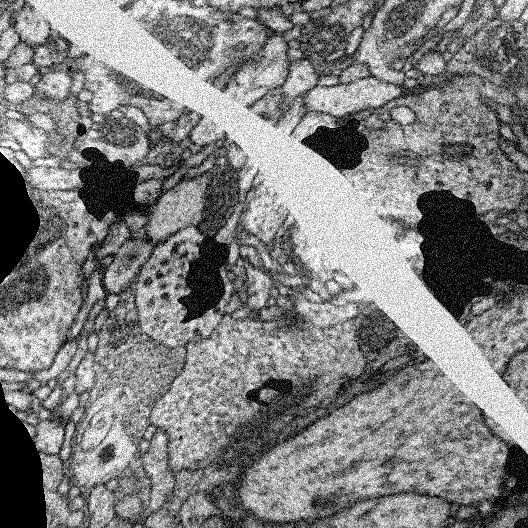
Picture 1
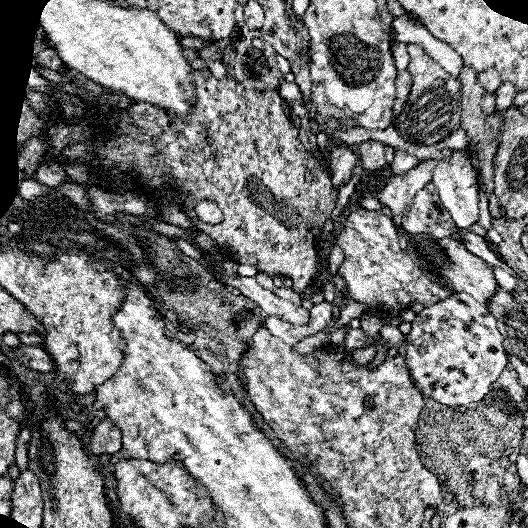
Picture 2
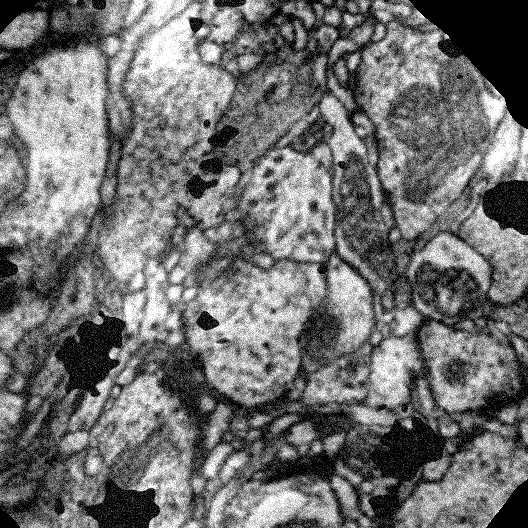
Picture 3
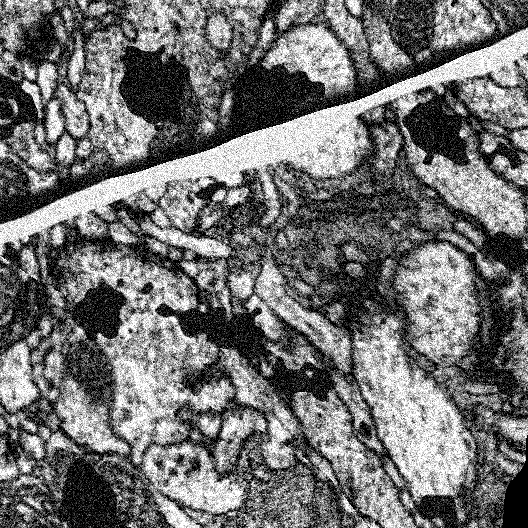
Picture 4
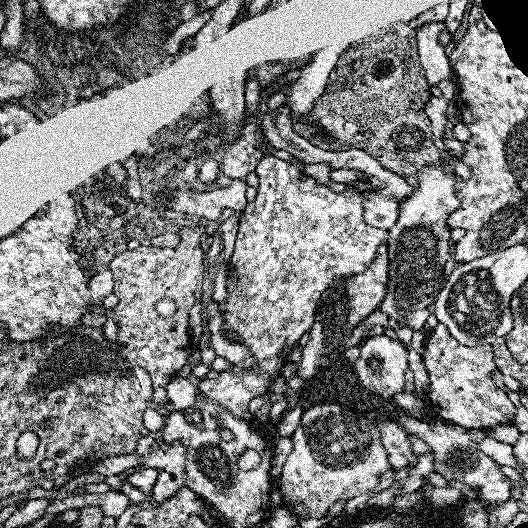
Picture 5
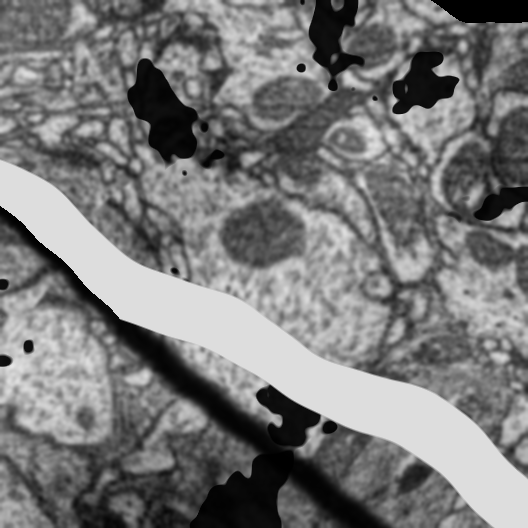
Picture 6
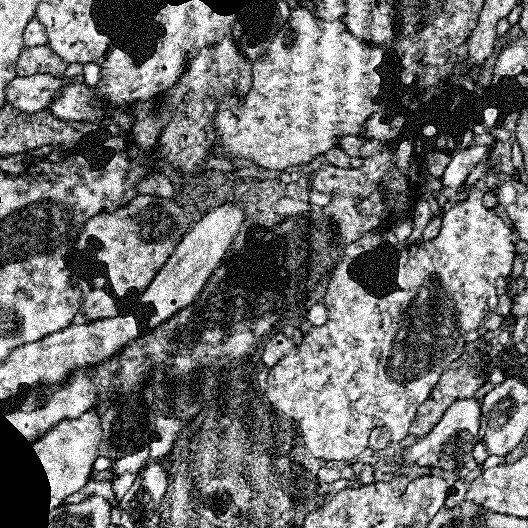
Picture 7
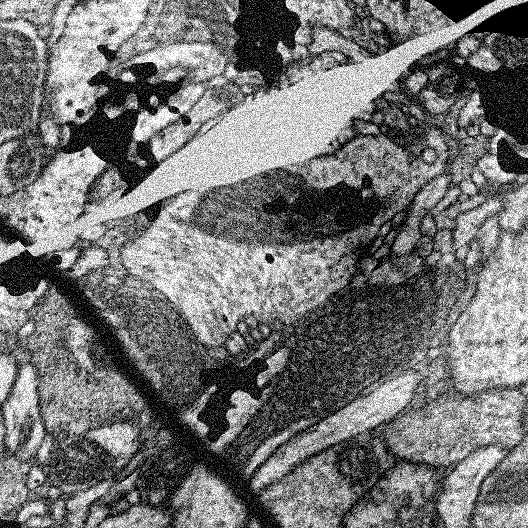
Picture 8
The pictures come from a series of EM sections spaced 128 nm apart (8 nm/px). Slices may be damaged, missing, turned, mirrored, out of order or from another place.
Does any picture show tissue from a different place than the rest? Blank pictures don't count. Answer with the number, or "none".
none

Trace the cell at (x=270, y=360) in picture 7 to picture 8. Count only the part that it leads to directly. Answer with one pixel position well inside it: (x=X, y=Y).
(x=237, y=343)

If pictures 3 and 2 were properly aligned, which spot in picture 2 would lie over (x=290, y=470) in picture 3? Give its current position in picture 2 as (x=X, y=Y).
(x=365, y=130)

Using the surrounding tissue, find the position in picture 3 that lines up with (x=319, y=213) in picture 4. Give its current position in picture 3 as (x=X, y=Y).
(x=30, y=328)

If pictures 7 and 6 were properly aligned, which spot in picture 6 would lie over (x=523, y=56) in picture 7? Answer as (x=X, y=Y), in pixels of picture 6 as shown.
(x=35, y=108)

